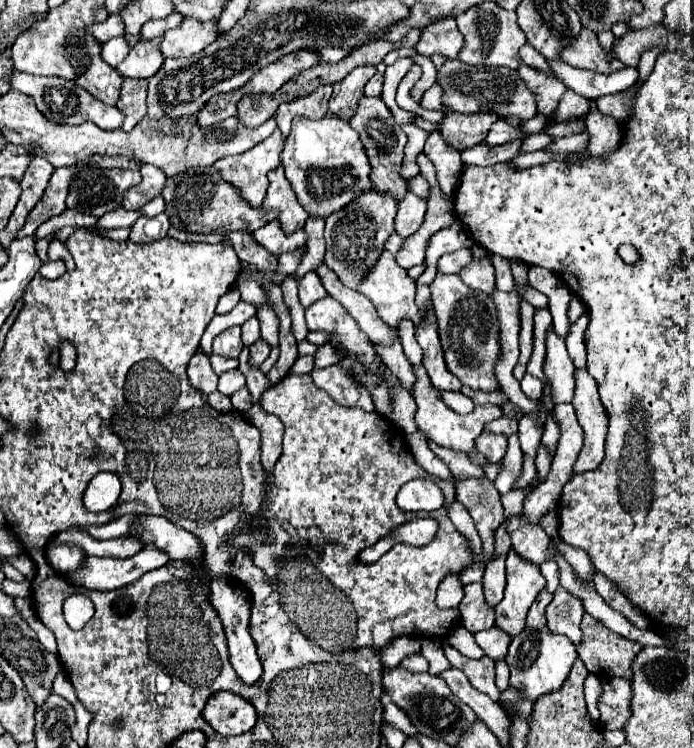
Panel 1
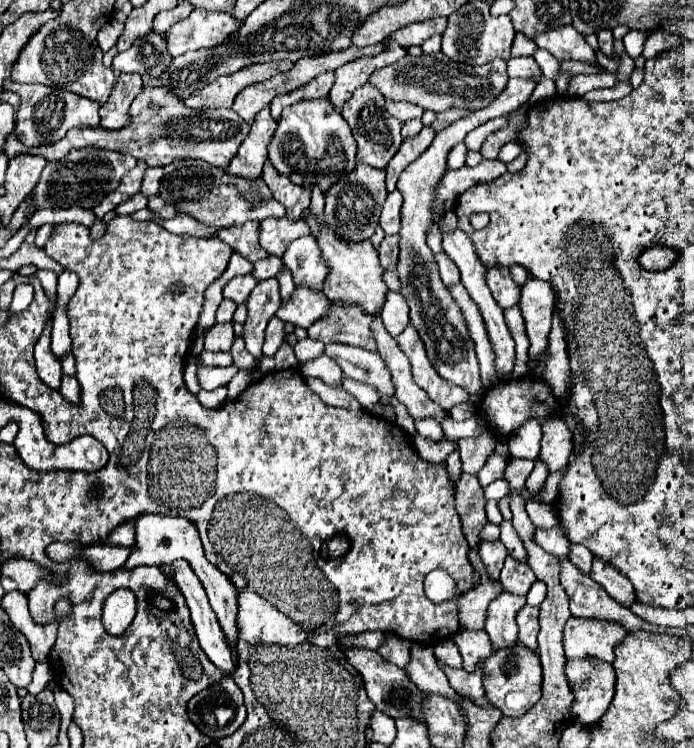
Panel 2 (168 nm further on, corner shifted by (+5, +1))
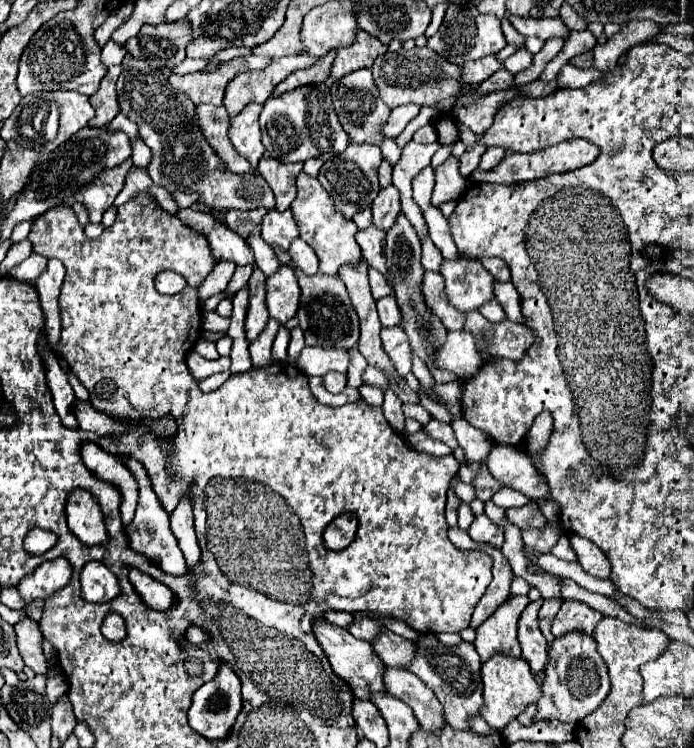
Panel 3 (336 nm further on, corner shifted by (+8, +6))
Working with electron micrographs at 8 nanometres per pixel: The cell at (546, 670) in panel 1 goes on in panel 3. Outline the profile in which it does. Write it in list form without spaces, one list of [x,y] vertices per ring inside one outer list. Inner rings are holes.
[[[496,655],[482,665],[482,681],[484,681],[484,693],[482,693],[484,705],[480,709],[480,717],[492,729],[498,729],[498,731],[502,731],[512,719],[516,719],[530,703],[536,703],[540,699],[540,685],[530,673],[526,659]]]

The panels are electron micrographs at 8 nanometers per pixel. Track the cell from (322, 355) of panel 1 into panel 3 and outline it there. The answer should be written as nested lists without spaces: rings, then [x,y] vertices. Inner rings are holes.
[[[304,347],[298,359],[298,367],[310,375],[326,375],[330,371],[344,373],[348,369],[348,351],[342,349],[318,349],[318,347]]]

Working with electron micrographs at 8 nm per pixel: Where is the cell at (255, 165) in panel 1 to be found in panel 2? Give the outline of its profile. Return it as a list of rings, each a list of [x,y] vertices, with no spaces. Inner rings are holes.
[[[269,108],[261,110],[255,116],[251,132],[241,144],[237,156],[227,166],[227,172],[233,176],[241,176],[245,180],[259,178],[263,164],[267,162],[267,146],[269,146],[269,138],[273,138],[275,128],[277,128],[277,122],[271,118]]]

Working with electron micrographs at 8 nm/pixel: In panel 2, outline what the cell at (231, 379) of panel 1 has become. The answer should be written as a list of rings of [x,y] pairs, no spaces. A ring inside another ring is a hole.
[[[197,362],[197,376],[203,390],[215,390],[221,386],[227,386],[227,382],[237,374],[235,366],[227,368],[207,368],[201,362]]]

